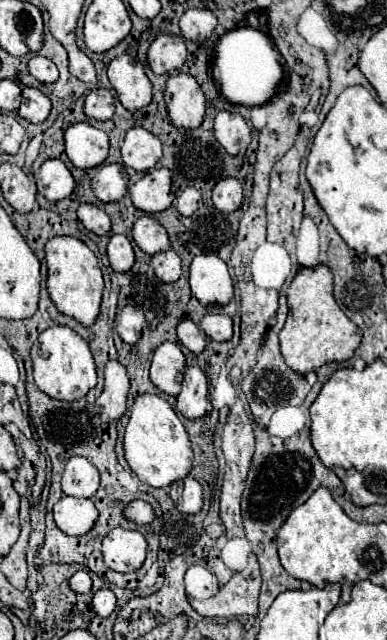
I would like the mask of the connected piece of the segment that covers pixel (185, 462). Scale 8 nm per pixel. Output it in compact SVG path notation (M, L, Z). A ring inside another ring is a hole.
M140 394L134 400L124 434L124 452L130 468L144 484L152 488L166 488L188 476L192 468L192 448L186 428L174 408L158 394Z

